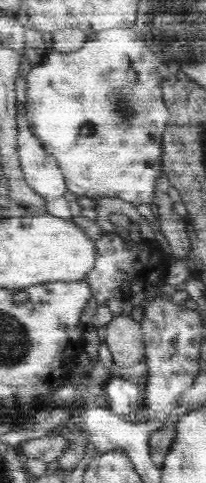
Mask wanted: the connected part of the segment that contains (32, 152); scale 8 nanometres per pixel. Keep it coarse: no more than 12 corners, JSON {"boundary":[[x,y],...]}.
{"boundary":[[16,104],[17,142],[27,183],[70,220],[58,162]]}

